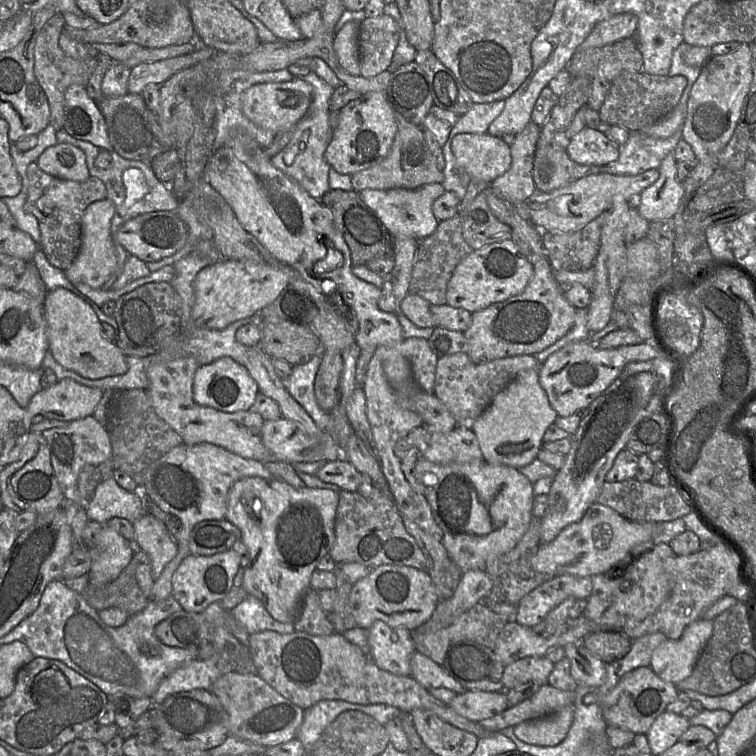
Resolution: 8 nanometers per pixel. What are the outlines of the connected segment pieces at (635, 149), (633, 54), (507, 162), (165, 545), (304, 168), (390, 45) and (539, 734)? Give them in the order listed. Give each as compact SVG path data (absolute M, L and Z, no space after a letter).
M630 131L627 142L619 146L620 154L616 161L610 162L603 166L602 172L607 172L614 175L637 175L649 169L658 169L661 160L648 152L642 144L642 131Z
M624 38L613 44L587 50L576 50L566 66L572 78L588 77L591 81L591 92L587 106L599 111L614 79L622 72L643 71L643 57L637 48L634 38Z
M459 133L451 144L452 153L459 167L465 170L471 179L478 179L488 183L501 176L511 165L511 151L501 137L486 133Z
M146 513L133 522L136 549L146 552L152 562L152 575L156 580L165 566L178 552L177 542L167 527L153 515Z
M310 71L305 76L295 78L300 78L313 87L312 103L306 115L296 124L291 140L280 152L271 157L270 161L273 166L275 166L283 173L285 173L288 177L296 181L313 198L320 199L330 189L328 182L330 165L325 160L324 153L330 142L332 134L332 128L329 123L329 114L330 98L334 88L327 84L323 79L321 79L314 71Z
M385 13L360 22L360 75L374 77L391 65L400 33L396 21Z
M574 704L537 719L524 721L514 728L515 736L521 741L537 746L556 746L568 734L574 719Z

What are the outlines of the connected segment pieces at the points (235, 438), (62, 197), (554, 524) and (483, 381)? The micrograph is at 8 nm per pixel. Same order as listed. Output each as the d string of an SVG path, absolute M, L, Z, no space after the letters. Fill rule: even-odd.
M171 340L153 355L143 358L149 358L150 362L147 367L148 387L146 390L153 409L161 419L181 436L184 444L196 445L200 443L210 443L223 447L244 458L258 460L263 463L278 461L274 459L270 451L263 444L261 430L265 420L260 414L252 410L228 413L212 407L202 406L195 402L193 397L193 380L200 365L195 358L184 355L184 351L180 346L180 340Z
M35 162L28 165L27 178L28 195L24 209L38 221L41 236L39 249L51 265L64 271L70 267L80 250L84 211L91 203L106 199L106 187L99 178L93 176L83 182L56 178L42 171ZM45 205L52 208L51 214L43 213Z
M659 355L651 360L628 363L614 382L602 392L589 406L589 414L584 417L574 435L570 435L571 449L565 455L563 466L557 471L548 493L548 508L541 523L541 544L554 540L569 524L579 522L586 511L596 502L605 483L605 476L612 468L620 451L626 448L635 425L644 417L659 413L659 396L669 384L672 363Z
M458 352L443 356L437 361L434 395L451 412L458 426L472 429L477 418L519 372L527 369L539 370L540 367L541 364L534 355L517 355L475 364L467 353Z

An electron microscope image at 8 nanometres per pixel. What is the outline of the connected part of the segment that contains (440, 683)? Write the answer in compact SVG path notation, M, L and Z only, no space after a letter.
M415 650L410 660L410 676L427 690L447 688L457 694L466 691L441 665Z

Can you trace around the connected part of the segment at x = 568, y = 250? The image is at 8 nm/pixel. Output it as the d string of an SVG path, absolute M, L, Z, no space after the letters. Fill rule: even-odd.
M604 211L577 231L543 231L543 243L553 270L582 271L592 267L606 218Z

